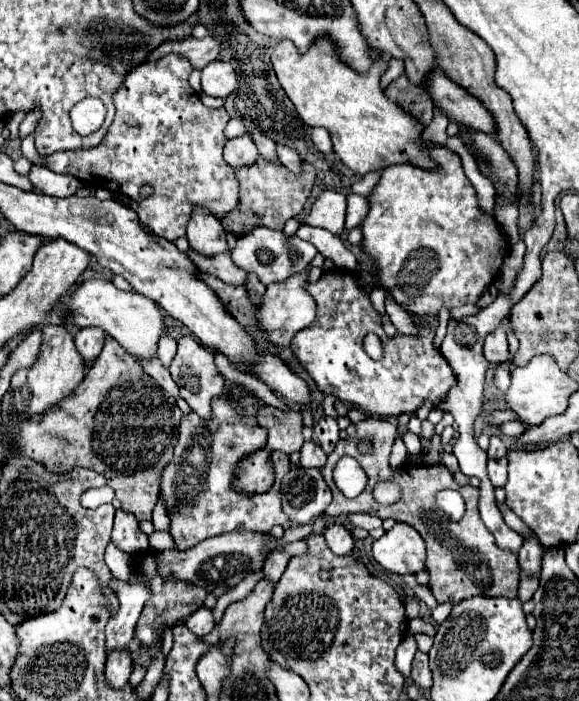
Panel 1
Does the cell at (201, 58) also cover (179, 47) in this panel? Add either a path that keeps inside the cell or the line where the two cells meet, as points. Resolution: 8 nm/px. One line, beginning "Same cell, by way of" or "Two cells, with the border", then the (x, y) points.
Same cell, by way of (196, 46)

